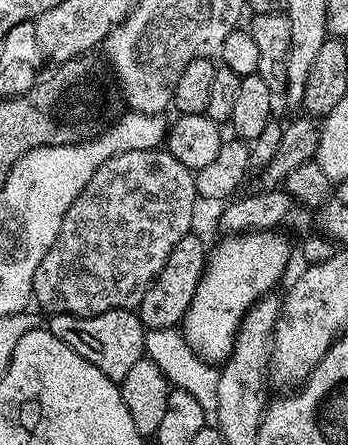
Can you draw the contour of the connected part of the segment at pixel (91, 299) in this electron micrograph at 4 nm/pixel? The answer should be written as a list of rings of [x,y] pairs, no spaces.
[[[167,148],[120,152],[106,160],[106,164],[90,176],[90,184],[82,188],[78,200],[70,204],[50,252],[42,256],[38,272],[34,272],[32,297],[35,305],[40,305],[48,316],[94,316],[111,310],[135,311],[142,304],[142,296],[146,296],[158,272],[162,272],[166,256],[174,252],[174,244],[178,244],[178,240],[193,229],[196,202],[194,171],[186,168],[182,160],[174,160]]]

